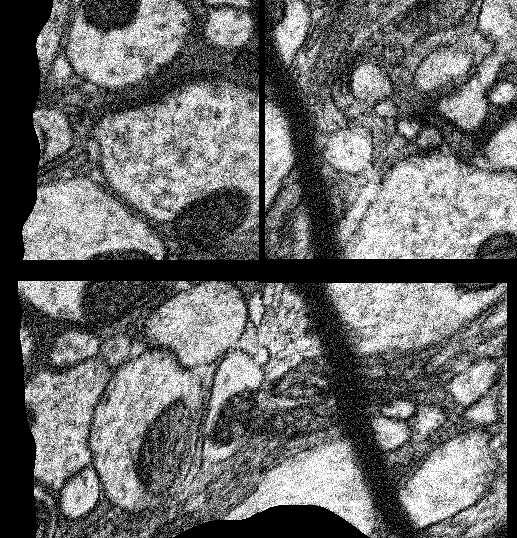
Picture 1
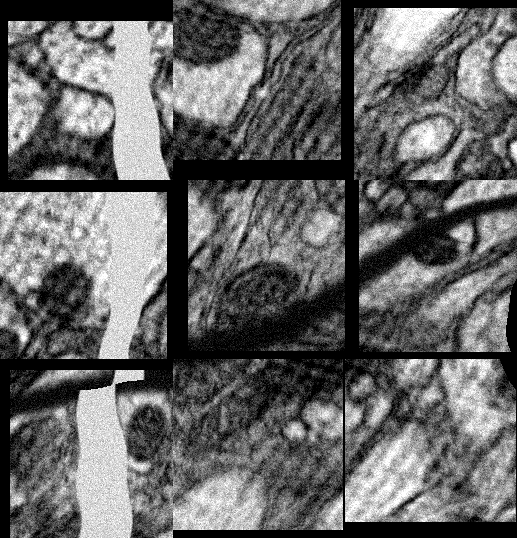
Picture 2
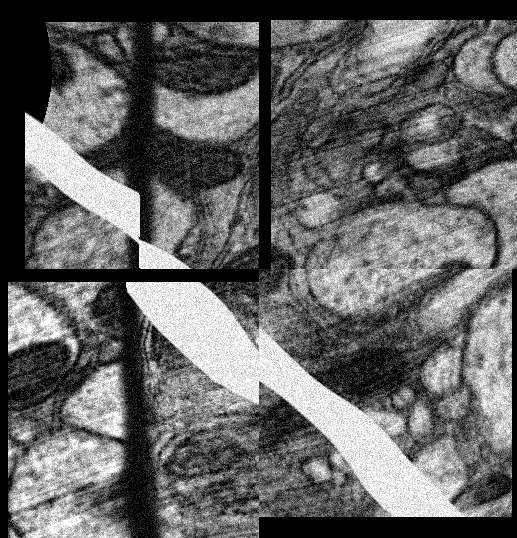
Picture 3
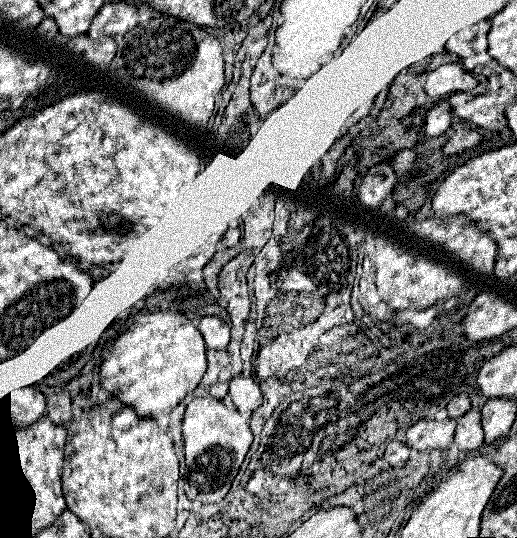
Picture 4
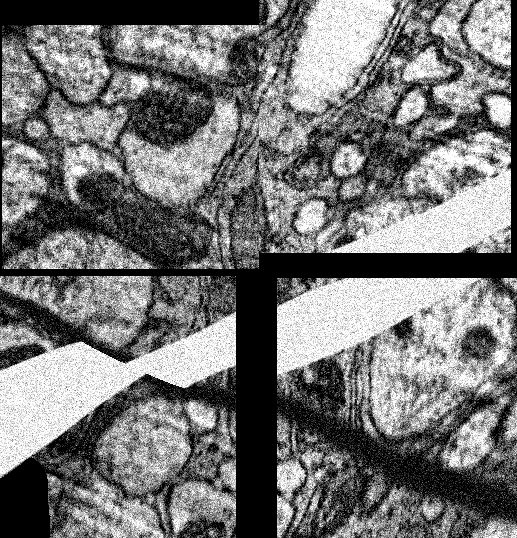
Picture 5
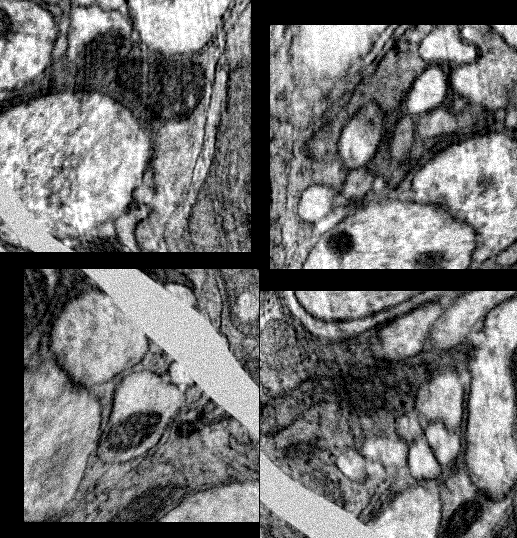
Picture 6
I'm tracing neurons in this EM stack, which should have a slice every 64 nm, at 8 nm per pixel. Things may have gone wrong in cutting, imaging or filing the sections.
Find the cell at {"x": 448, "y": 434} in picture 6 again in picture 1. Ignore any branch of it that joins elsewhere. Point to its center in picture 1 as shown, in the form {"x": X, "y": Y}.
{"x": 485, "y": 410}

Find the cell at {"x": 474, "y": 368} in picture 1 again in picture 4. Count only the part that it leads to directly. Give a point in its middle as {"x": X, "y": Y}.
{"x": 504, "y": 375}

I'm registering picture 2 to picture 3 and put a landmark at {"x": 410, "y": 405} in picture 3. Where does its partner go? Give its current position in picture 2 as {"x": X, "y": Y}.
{"x": 369, "y": 399}

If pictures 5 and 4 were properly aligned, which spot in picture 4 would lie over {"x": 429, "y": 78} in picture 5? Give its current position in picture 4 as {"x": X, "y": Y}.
{"x": 453, "y": 90}

